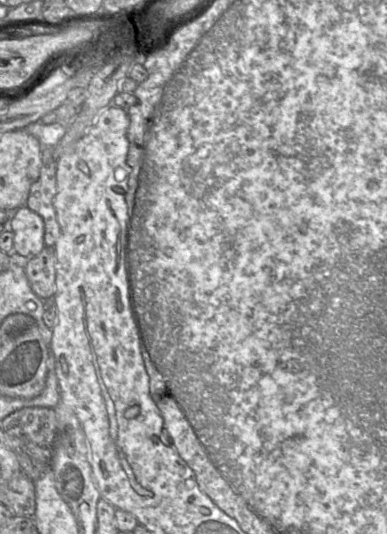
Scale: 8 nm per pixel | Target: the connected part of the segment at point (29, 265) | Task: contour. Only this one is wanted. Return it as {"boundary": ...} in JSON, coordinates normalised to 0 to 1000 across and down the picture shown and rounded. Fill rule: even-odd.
{"boundary":[[[116,463],[93,481],[70,489],[62,507],[83,545],[109,562],[142,551],[145,479],[137,463]]]}

